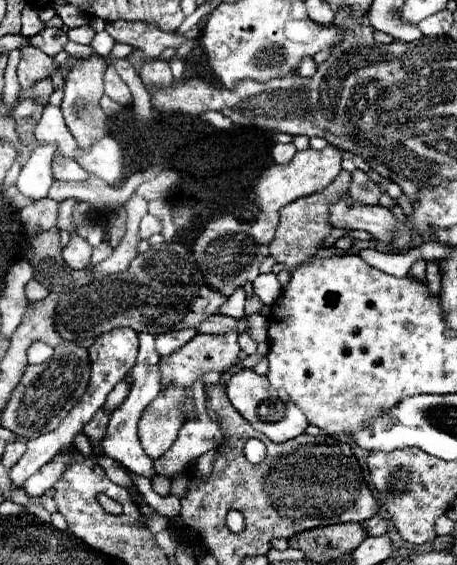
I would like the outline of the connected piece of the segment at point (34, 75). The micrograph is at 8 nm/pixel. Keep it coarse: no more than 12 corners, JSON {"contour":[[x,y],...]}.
{"contour":[[37,47],[21,49],[21,89],[53,77],[59,65]]}

